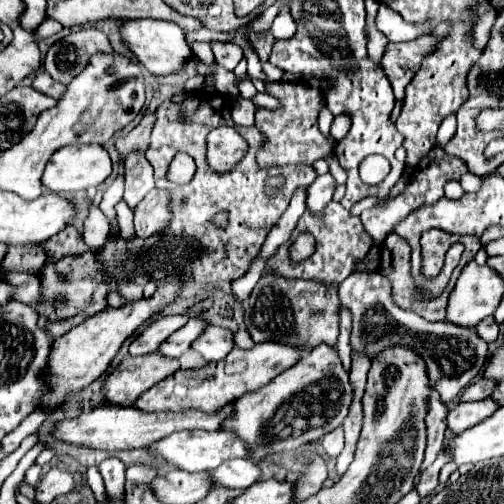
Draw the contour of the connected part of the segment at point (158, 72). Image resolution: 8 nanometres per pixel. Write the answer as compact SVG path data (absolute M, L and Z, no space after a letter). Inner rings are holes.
M124 20L122 24L122 42L124 46L128 46L138 60L142 62L142 66L148 68L148 72L152 72L154 76L170 76L178 70L182 70L182 66L192 58L192 50L186 42L186 38L182 36L180 26L172 24L172 22L164 22L164 20Z

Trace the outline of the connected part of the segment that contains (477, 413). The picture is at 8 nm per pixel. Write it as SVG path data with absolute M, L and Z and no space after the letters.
M486 398L480 402L460 402L448 412L448 428L460 434L480 424L484 418L490 418L490 414L494 414L496 408L500 408L500 404L494 398Z

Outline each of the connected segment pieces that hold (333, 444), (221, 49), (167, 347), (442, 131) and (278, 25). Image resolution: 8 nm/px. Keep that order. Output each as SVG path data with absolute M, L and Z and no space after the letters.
M339 426L332 432L326 434L321 441L324 451L332 457L337 457L343 450L345 443L343 426Z
M212 42L212 52L216 58L216 64L224 66L226 70L234 70L244 56L242 48L232 42Z
M194 316L188 320L186 326L182 326L180 330L176 330L162 346L160 352L172 358L180 358L186 350L190 350L192 342L200 336L200 330L204 330L204 326L208 326L208 322L200 316Z
M450 114L438 128L438 146L444 146L456 132L457 121L456 114Z
M282 8L280 14L274 18L274 24L272 24L272 34L276 40L288 40L292 38L296 32L296 24L288 12L288 8Z

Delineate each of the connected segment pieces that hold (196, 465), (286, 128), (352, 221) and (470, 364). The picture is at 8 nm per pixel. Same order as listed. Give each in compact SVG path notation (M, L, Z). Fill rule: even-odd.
M194 430L194 432L176 432L168 438L162 438L160 442L150 446L152 452L158 452L166 462L174 464L180 470L186 472L202 472L202 470L216 470L220 462L232 460L232 458L248 458L248 446L236 438L236 434L226 430Z
M276 82L268 86L268 94L280 100L280 108L270 112L266 108L256 110L256 128L266 136L266 144L258 150L260 166L288 166L288 164L306 164L312 166L316 160L326 158L332 152L330 140L318 130L316 116L324 106L324 96L318 88L306 88L302 84L284 84Z
M330 202L330 204L326 206L326 214L324 214L322 218L314 218L314 216L310 216L310 212L304 212L304 214L300 216L298 226L296 226L294 232L292 232L292 238L278 248L276 256L268 260L266 268L268 268L268 270L272 268L272 270L274 270L276 274L280 274L280 276L316 278L316 280L322 280L324 284L332 284L332 282L340 284L340 282L352 272L354 262L360 260L360 258L370 250L370 246L374 246L374 244L376 244L376 242L362 230L360 218L352 218L352 216L348 214L348 210L342 208L342 204ZM302 232L310 232L310 234L314 236L314 240L316 240L316 250L314 250L314 254L312 254L310 258L306 258L306 260L302 260L302 262L298 262L298 264L294 266L292 260L290 260L290 250L288 250L288 248L292 246L292 242L296 240L296 236L302 234Z
M380 270L350 274L338 286L338 296L341 304L346 304L352 312L352 346L360 346L360 350L368 350L368 354L378 354L394 344L412 346L426 360L432 386L440 392L442 402L458 398L486 362L488 344L474 330L452 326L448 322L428 322L418 314L396 306L392 300L392 284ZM454 376L460 376L460 384Z

